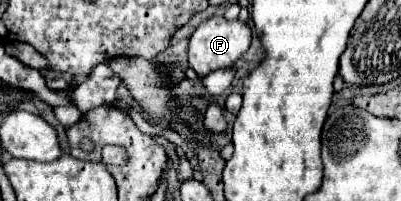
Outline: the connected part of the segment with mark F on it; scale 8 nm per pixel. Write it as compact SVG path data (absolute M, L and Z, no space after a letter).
M213 16L213 18L201 22L195 28L193 36L189 38L189 50L187 50L189 66L197 72L199 78L205 78L207 74L211 74L219 68L233 66L245 54L249 44L251 44L251 30L247 24L241 24L239 20L229 22L223 16Z

